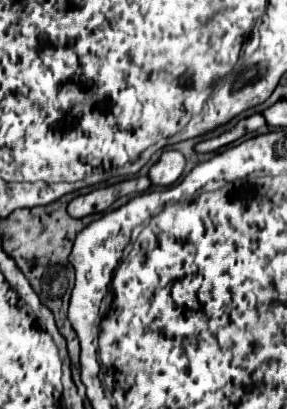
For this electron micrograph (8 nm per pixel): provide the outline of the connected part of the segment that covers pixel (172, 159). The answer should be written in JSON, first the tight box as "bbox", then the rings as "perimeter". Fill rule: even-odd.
{"bbox":[148,150,186,186],"perimeter":[[[166,150],[162,152],[160,160],[150,168],[148,178],[154,186],[172,186],[184,172],[186,158],[178,150]]]}

